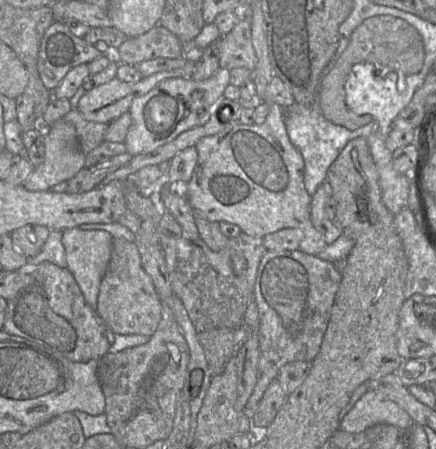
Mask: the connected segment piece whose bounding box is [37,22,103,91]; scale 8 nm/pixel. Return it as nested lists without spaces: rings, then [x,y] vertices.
[[[54,22],[41,40],[37,68],[45,87],[54,91],[71,69],[102,55],[83,38],[73,35],[65,22]]]

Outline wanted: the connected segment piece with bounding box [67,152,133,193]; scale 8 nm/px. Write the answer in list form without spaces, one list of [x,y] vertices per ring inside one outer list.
[[[123,153],[102,161],[91,167],[84,167],[76,176],[67,181],[68,193],[82,193],[101,185],[103,180],[132,159],[129,153]]]

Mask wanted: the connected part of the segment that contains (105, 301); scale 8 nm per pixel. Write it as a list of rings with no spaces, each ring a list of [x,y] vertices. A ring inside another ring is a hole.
[[[113,237],[111,257],[101,281],[97,312],[115,334],[155,333],[162,315],[162,306],[151,277],[142,267],[140,253],[135,241]]]

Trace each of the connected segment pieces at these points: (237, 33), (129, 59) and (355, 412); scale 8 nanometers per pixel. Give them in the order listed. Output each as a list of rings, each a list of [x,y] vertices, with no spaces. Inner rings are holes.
[[[240,19],[230,33],[223,35],[215,43],[219,50],[221,69],[255,70],[257,57],[252,43],[251,21]]]
[[[156,25],[140,36],[126,38],[119,48],[114,50],[114,61],[132,66],[156,58],[177,59],[182,57],[181,42],[161,25]]]
[[[369,389],[341,420],[339,428],[348,433],[360,433],[382,423],[406,431],[413,422],[409,414],[398,404],[381,392]]]

